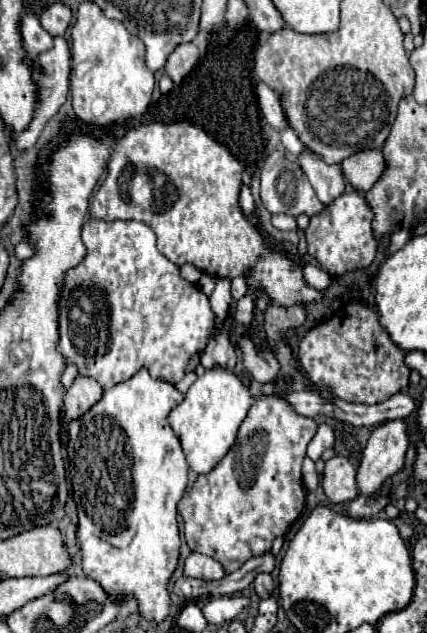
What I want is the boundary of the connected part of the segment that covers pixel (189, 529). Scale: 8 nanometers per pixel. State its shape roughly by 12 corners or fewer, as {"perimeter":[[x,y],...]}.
{"perimeter":[[258,395],[234,447],[178,503],[226,573],[304,509],[318,423]]}

